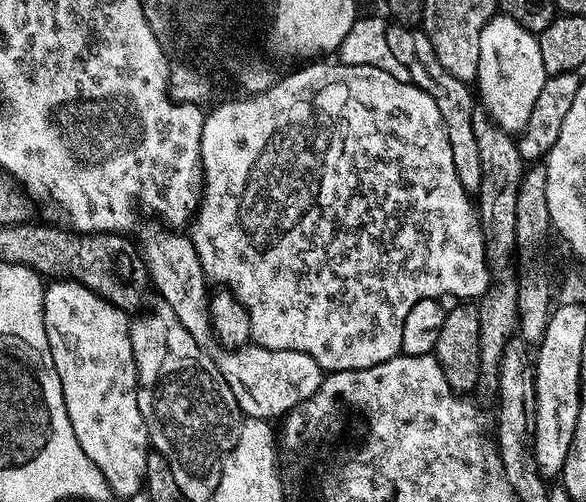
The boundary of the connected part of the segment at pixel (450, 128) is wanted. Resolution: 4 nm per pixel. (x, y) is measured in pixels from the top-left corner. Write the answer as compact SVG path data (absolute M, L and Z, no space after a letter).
M392 25L385 33L386 43L390 47L390 53L405 67L407 78L418 89L422 89L430 97L434 97L434 105L438 105L438 113L442 113L444 128L450 141L450 153L454 153L454 169L458 172L458 181L470 193L480 190L482 181L482 161L478 155L478 141L474 137L474 125L472 124L472 113L474 95L469 90L469 84L464 83L450 69L438 61L438 53L434 53L434 45L430 45L428 36L423 30L412 25Z

